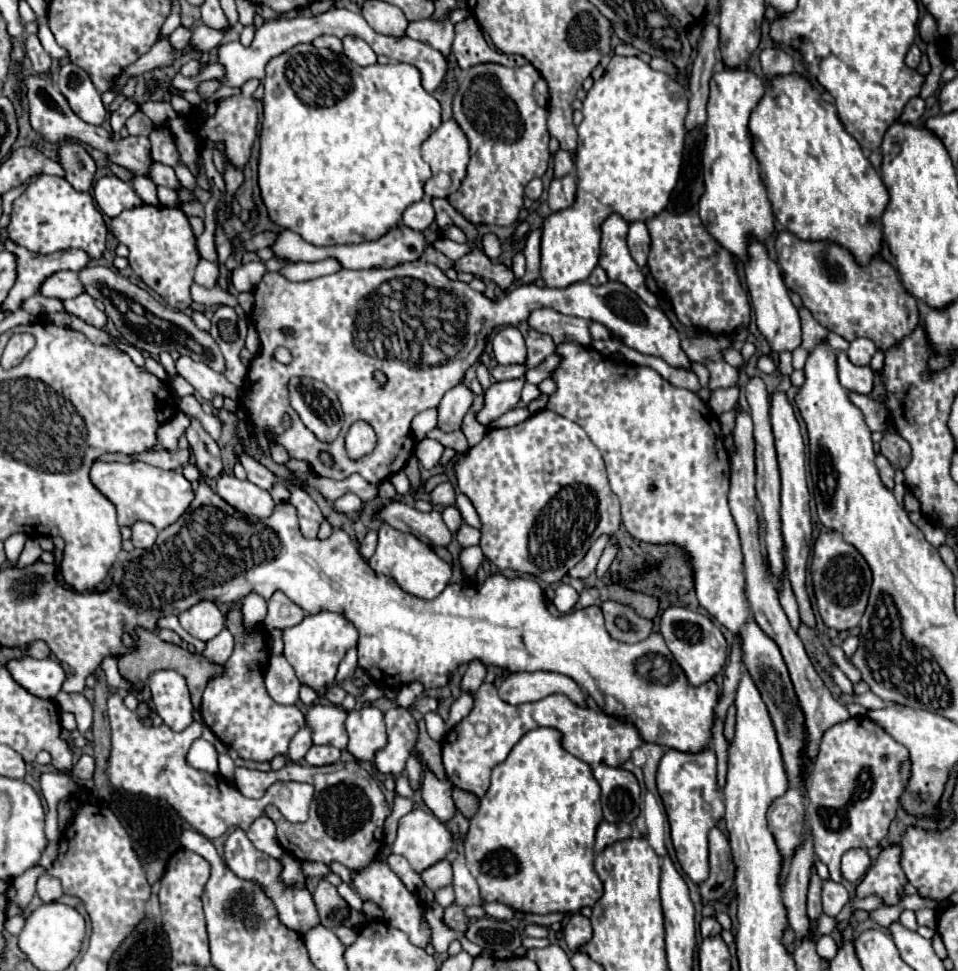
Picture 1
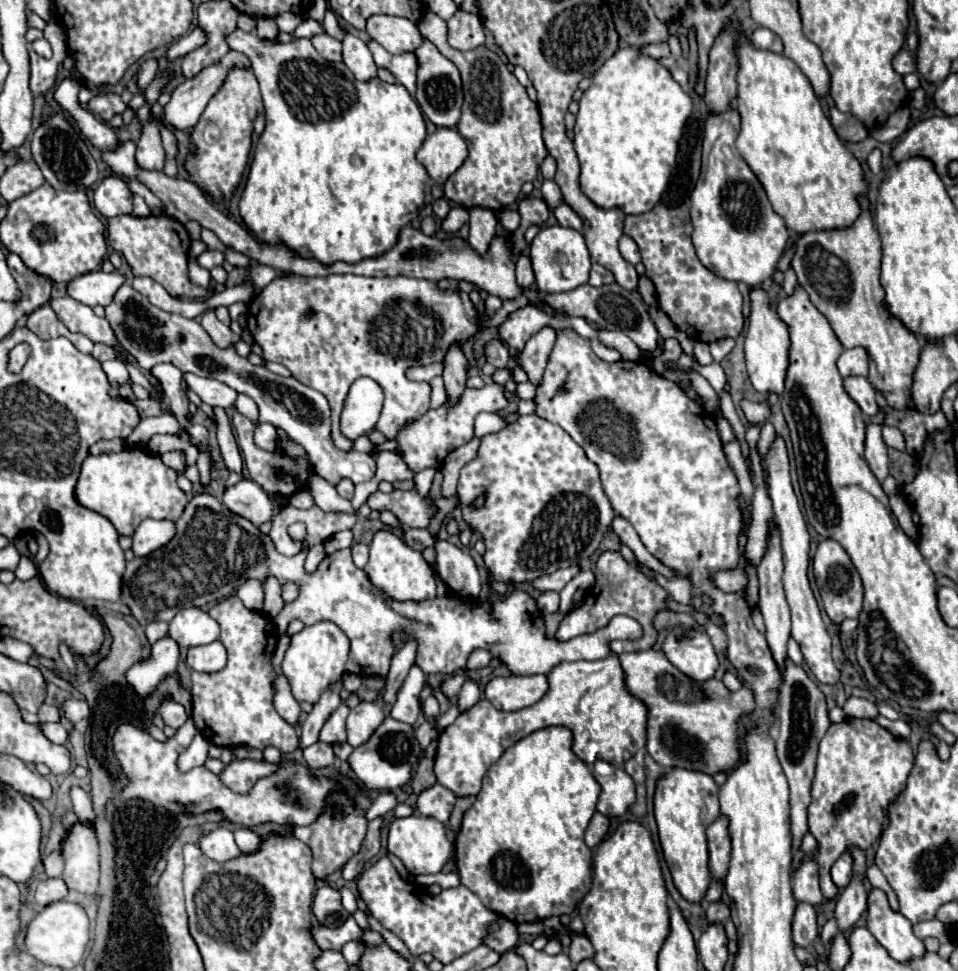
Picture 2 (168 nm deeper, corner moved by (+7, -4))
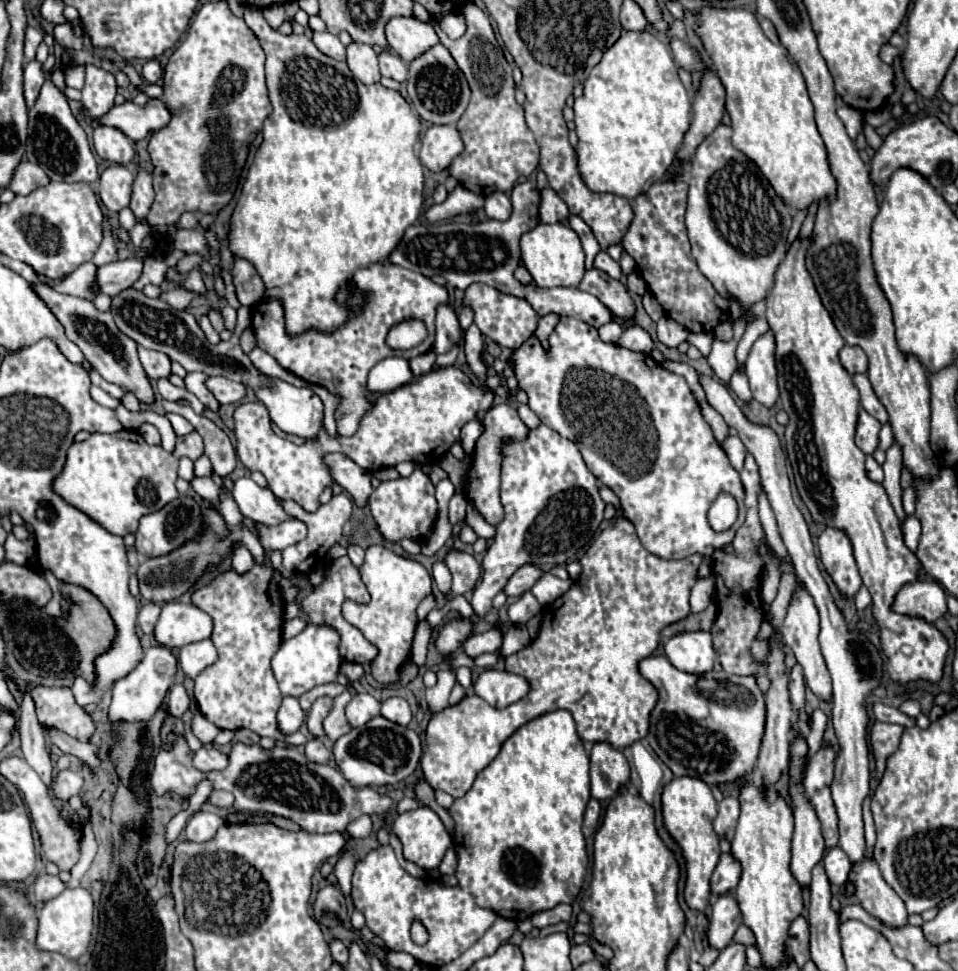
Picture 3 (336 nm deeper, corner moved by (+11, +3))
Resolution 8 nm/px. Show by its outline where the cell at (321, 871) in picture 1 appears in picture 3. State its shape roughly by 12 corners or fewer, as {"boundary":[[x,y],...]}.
{"boundary":[[424,805],[398,815],[404,857],[436,869],[452,843]]}

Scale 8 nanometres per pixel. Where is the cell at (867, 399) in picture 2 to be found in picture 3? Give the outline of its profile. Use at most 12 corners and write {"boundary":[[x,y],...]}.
{"boundary":[[854,375],[860,405],[882,425],[888,413],[878,401],[868,375]]}

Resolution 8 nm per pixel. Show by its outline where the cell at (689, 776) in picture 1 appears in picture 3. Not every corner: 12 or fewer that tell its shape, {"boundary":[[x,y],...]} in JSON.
{"boundary":[[692,777],[662,793],[668,833],[686,859],[684,899],[710,905],[720,859],[716,801]]}

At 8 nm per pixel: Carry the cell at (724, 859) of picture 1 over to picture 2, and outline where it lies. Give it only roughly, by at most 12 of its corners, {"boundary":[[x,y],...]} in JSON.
{"boundary":[[720,816],[706,830],[710,872],[724,880],[730,862],[728,820]]}

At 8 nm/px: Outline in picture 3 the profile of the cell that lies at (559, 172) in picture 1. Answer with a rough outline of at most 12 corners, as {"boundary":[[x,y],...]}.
{"boundary":[[552,189],[540,201],[542,223],[564,223],[566,203]]}

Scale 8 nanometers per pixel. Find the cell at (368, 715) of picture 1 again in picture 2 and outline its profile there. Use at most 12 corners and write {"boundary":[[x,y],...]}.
{"boundary":[[360,702],[346,720],[348,744],[358,748],[382,724],[376,702]]}

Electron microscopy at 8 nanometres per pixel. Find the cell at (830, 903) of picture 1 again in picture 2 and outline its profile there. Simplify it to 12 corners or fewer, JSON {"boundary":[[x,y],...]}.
{"boundary":[[804,858],[792,876],[796,900],[826,904],[818,886],[818,864]]}

